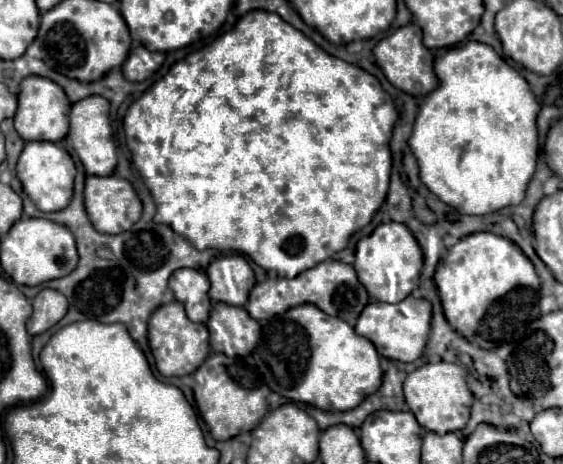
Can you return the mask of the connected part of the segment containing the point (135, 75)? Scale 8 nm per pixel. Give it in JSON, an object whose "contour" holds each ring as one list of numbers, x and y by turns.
{"contour":[[143,45,133,47,127,61,123,63,123,75,129,81,145,81,149,79,165,61,165,53,149,51]]}

